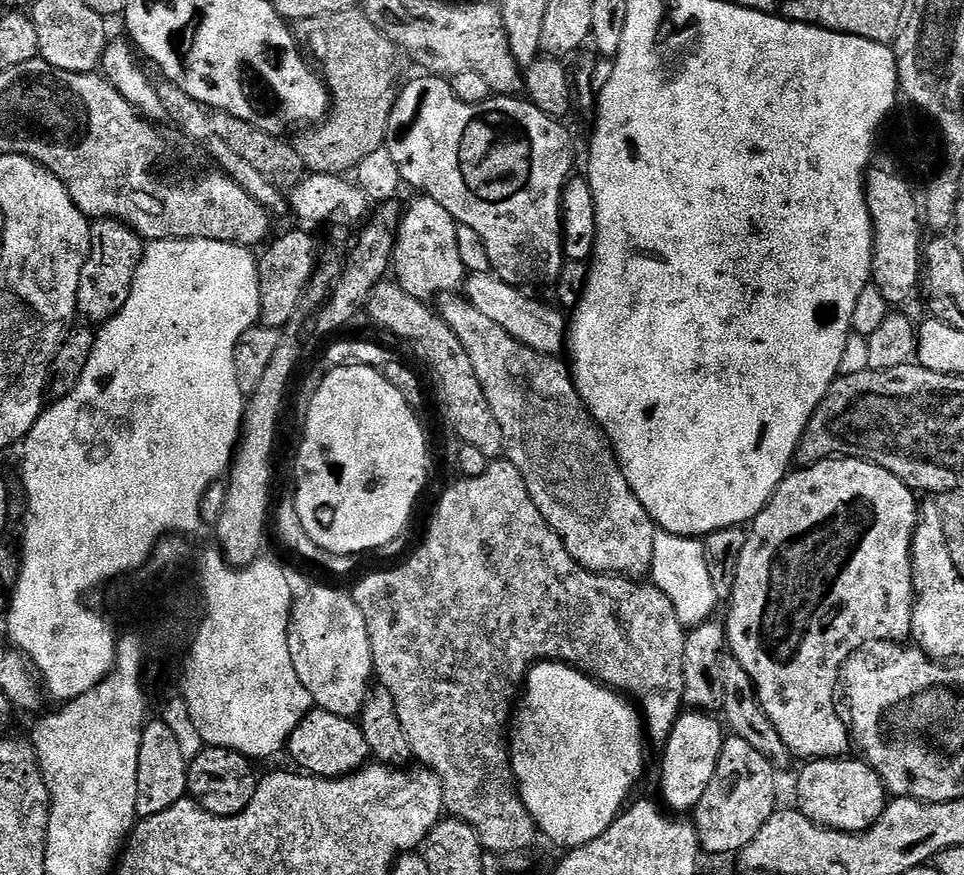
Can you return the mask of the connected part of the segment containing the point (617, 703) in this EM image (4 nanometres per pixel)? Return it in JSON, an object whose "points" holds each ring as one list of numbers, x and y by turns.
{"points":[[541,660,533,664,524,678,522,695,515,705,510,721,510,759,522,802,532,815,532,821,542,833,543,839,545,836,550,843,557,844,560,850,571,850,578,846,586,846,586,842,594,842,598,834,607,830,616,817,624,811,630,800,628,795,635,790,636,783,644,776,644,744,646,745,646,729,642,723,642,717,637,705,627,695,617,692,615,688,607,688,600,681,592,679,570,664,562,664,554,660]]}

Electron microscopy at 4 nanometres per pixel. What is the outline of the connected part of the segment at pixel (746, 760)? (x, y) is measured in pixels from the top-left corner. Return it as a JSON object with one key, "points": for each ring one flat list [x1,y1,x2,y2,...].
{"points":[[733,734,725,739,718,758,718,770,714,770,714,778,710,778,710,786,706,786,706,794,702,794,702,802,698,802,694,810,696,833,705,853,713,852,716,856,739,853,754,834,766,826,778,808,776,775,777,769,749,742]]}

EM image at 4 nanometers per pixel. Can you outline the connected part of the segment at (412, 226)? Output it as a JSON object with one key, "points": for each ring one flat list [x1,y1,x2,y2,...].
{"points":[[420,194,415,198,417,200,409,208,403,209,400,226,395,229,396,244,392,248,390,268,396,283,406,290,406,294,428,302,431,296,455,293,459,289,456,287,465,283,466,273,462,257,458,254,456,219,450,210,446,210,446,206,438,206,438,202,429,196]]}

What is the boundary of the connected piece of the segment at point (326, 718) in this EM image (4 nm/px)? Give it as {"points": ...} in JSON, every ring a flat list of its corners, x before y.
{"points":[[321,708,307,712,302,722,298,722,294,734,290,734,286,752,287,755,292,755,293,762,297,764,293,765,297,769,313,776,329,778,351,776,370,760,366,738,362,734,359,723,347,716,330,714]]}

